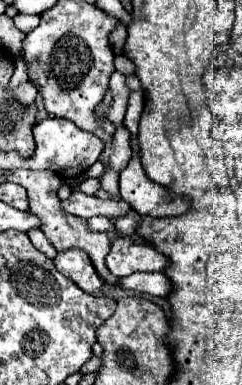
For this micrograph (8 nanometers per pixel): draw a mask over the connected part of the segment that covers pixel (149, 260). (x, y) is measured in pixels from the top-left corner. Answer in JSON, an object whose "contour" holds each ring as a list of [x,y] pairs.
{"contour":[[[116,238],[110,254],[106,256],[108,270],[118,276],[130,276],[134,272],[160,272],[166,268],[168,258],[160,254],[154,246],[132,244],[126,238]]]}

